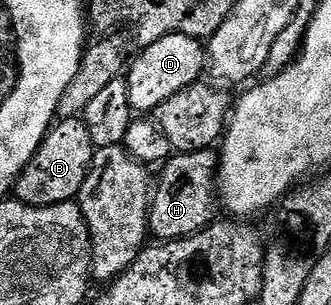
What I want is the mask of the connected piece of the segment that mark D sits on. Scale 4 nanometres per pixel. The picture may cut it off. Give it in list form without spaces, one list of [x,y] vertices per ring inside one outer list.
[[[181,33],[166,35],[162,39],[158,39],[158,43],[145,46],[139,52],[140,54],[137,57],[135,54],[134,60],[127,70],[126,80],[130,87],[130,103],[132,104],[132,108],[140,115],[151,114],[162,103],[166,103],[166,99],[170,99],[170,95],[178,95],[178,91],[197,84],[203,78],[200,76],[203,75],[204,69],[206,73],[206,45],[198,37],[182,35]]]

